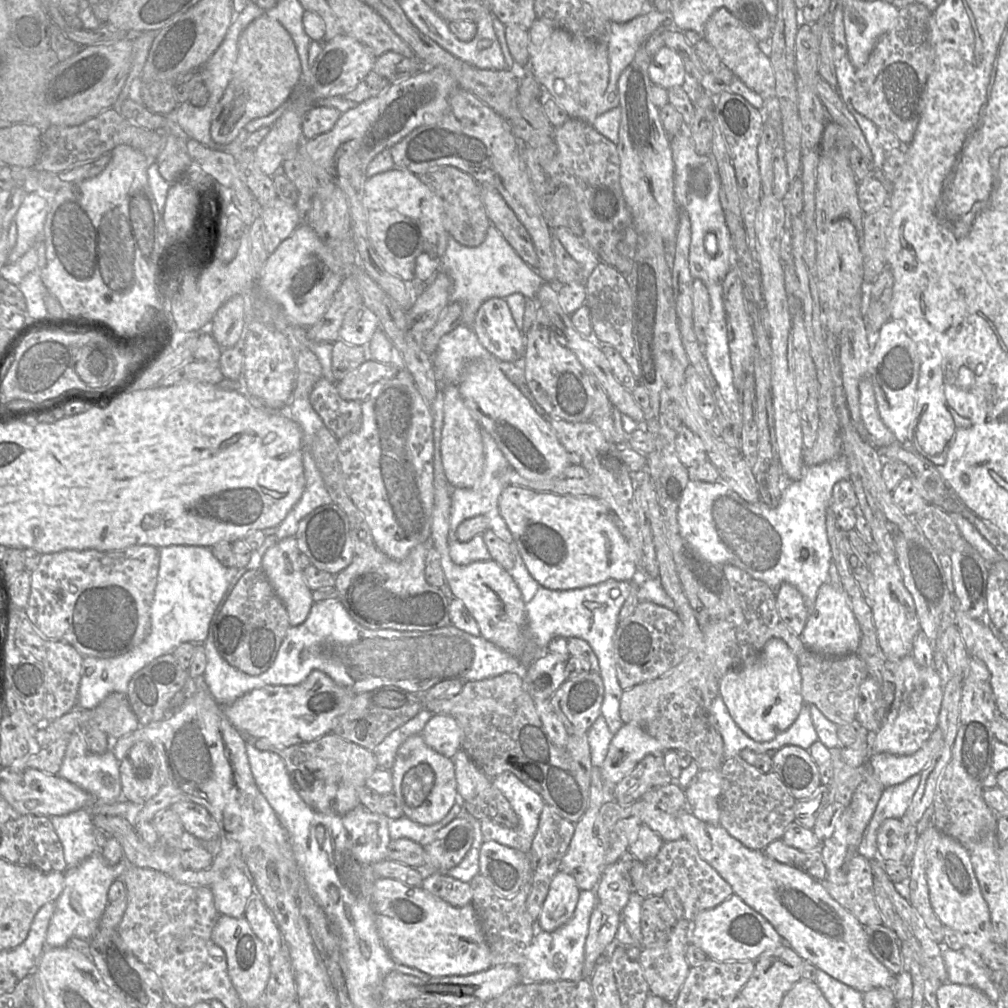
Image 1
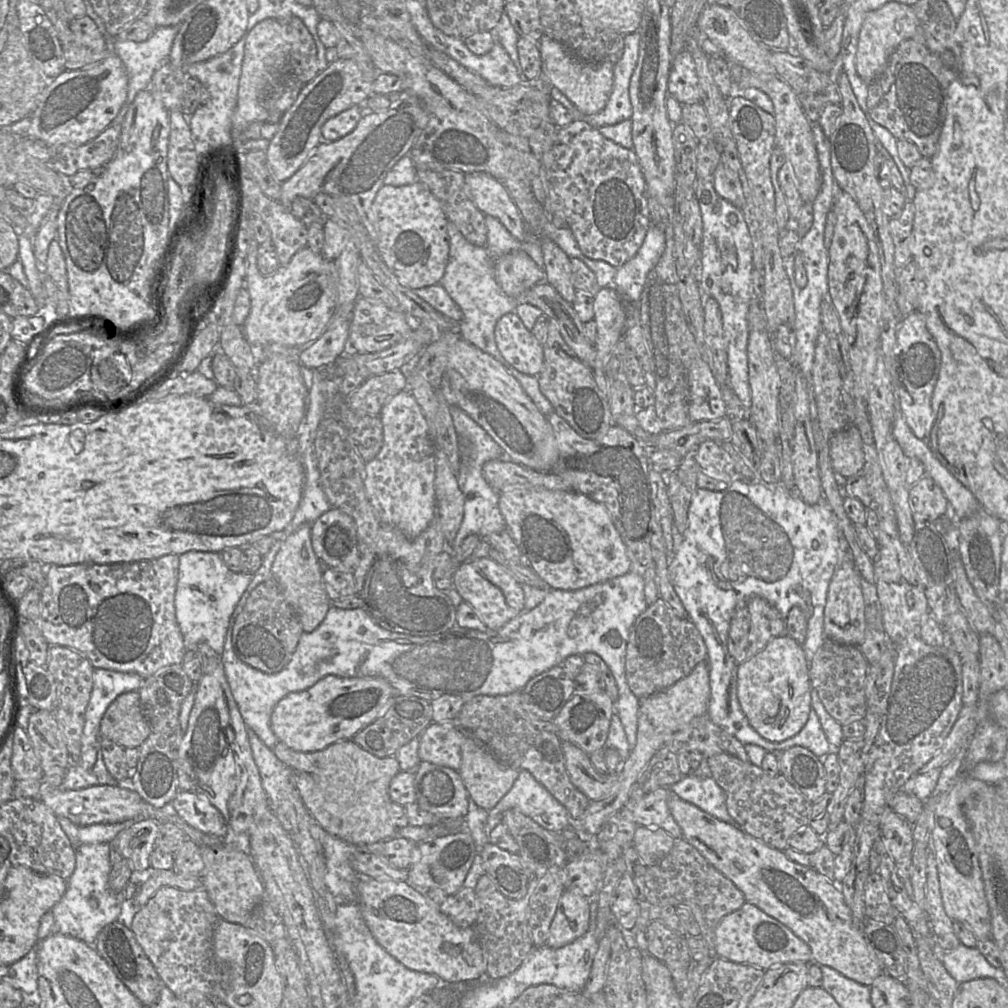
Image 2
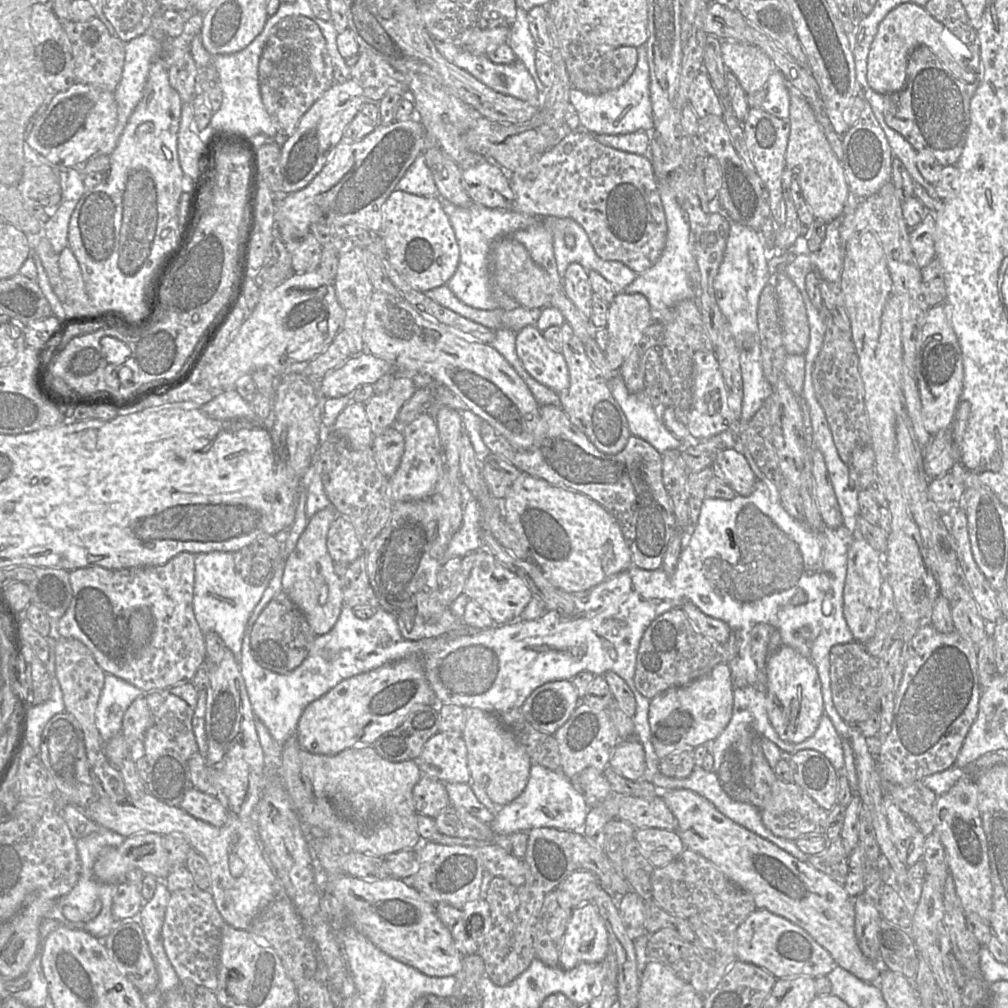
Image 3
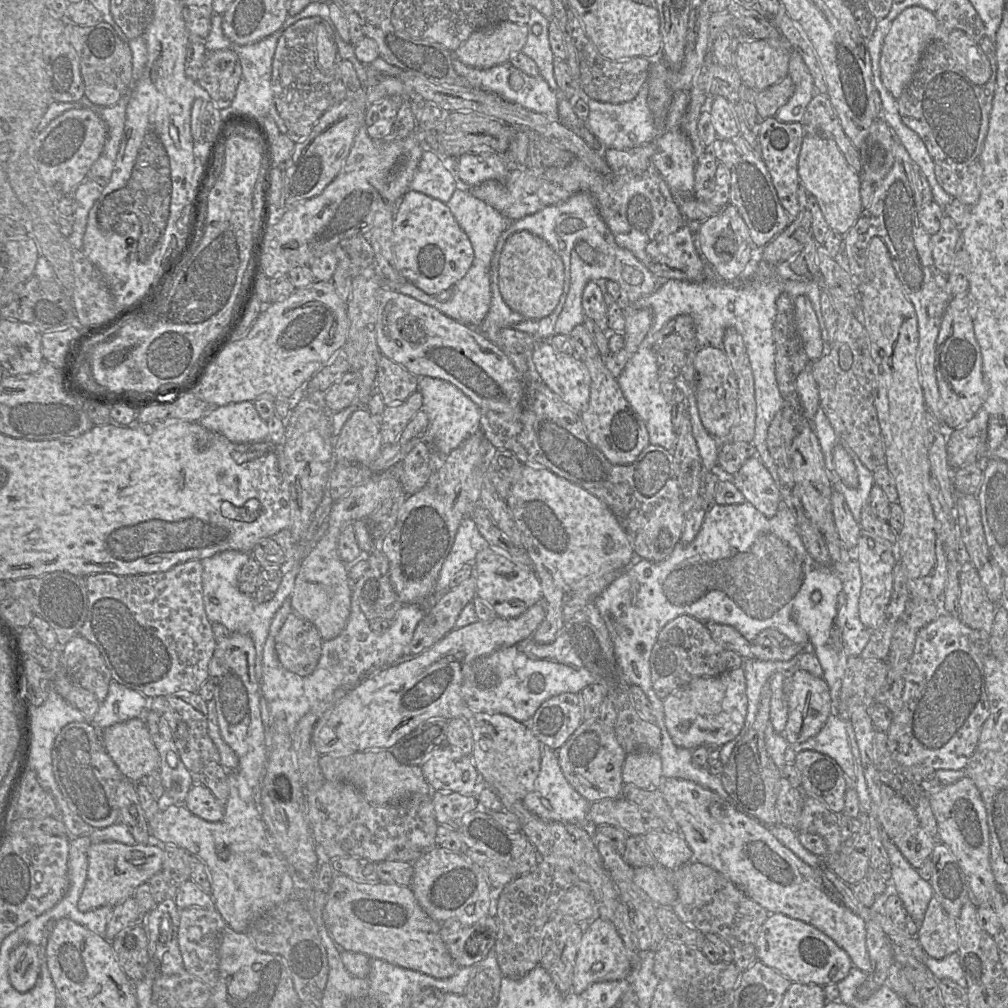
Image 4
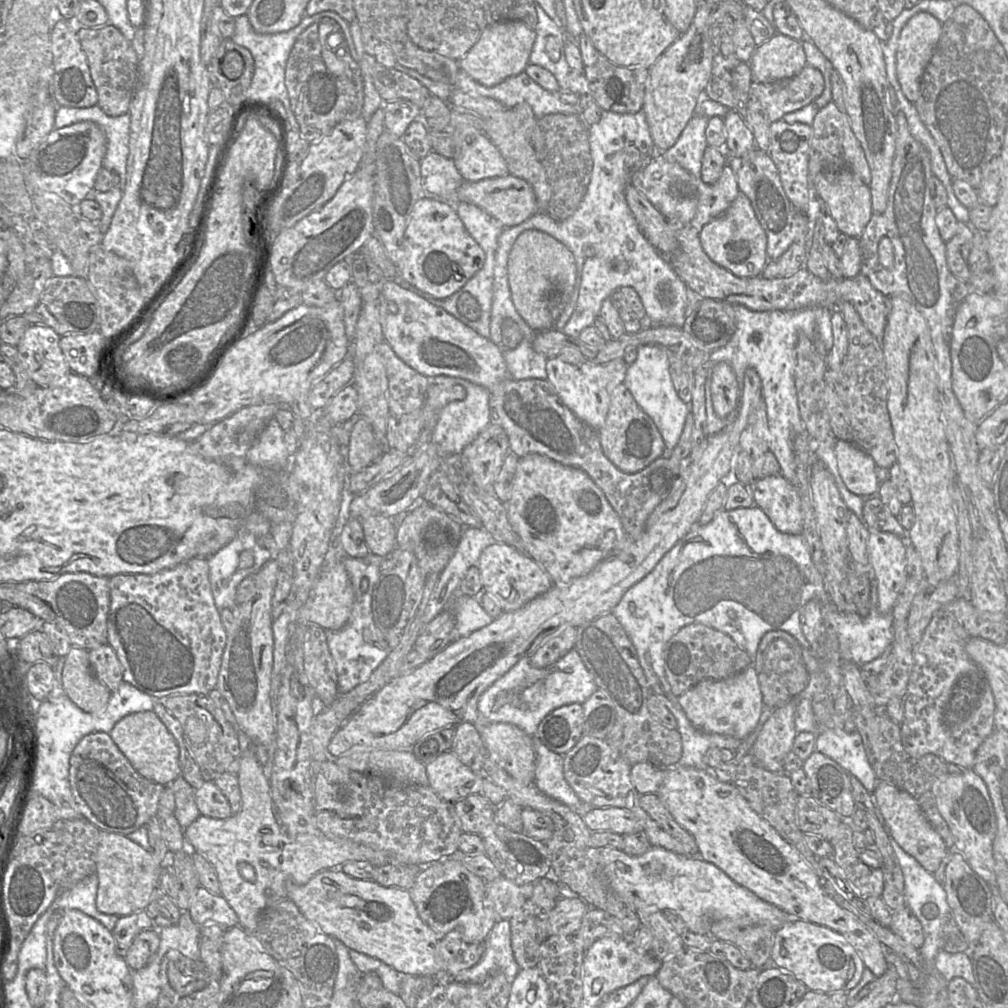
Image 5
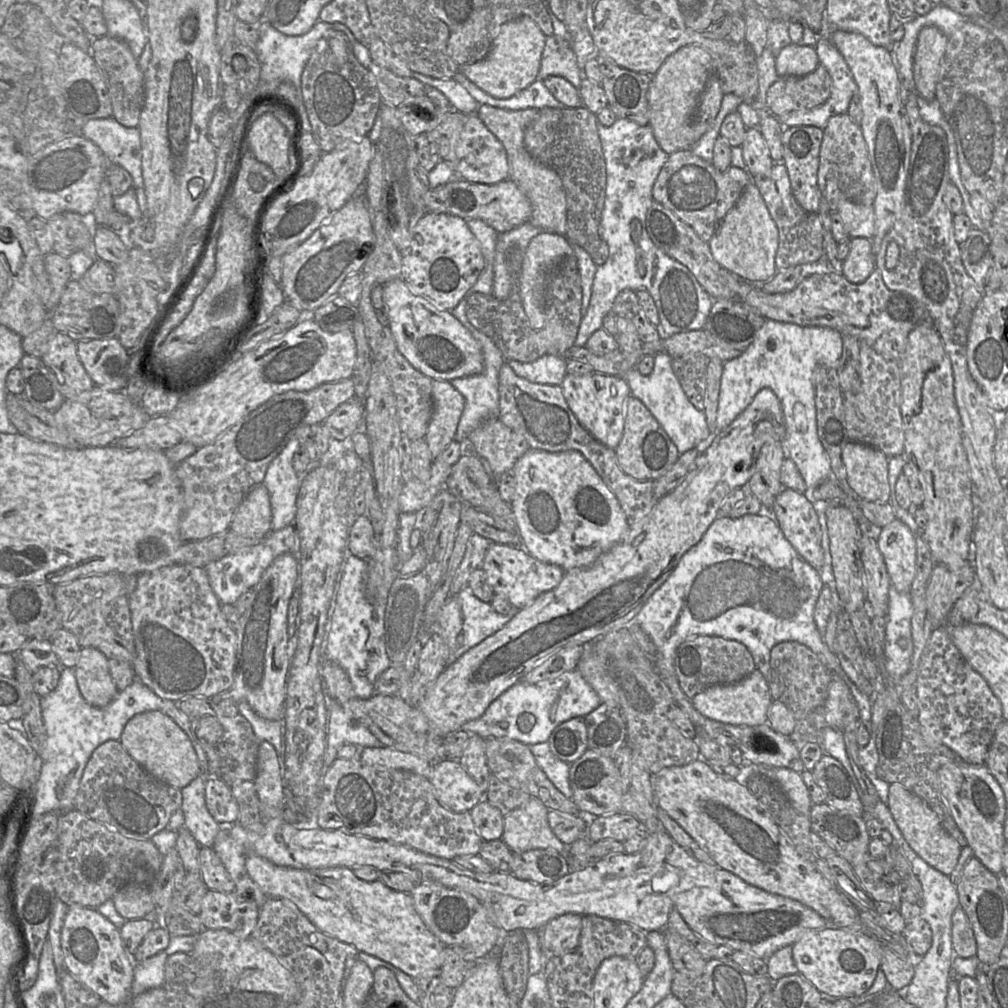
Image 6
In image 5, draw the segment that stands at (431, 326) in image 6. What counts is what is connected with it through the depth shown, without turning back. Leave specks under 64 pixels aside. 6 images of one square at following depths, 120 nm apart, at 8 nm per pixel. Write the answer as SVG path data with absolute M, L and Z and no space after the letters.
M387 280L381 291L379 323L384 341L395 354L427 378L460 378L492 390L509 377L503 354L496 344L393 280Z

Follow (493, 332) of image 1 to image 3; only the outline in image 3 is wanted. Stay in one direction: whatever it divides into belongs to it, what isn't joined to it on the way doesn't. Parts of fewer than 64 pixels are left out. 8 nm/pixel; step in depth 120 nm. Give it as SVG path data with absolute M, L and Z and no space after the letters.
M529 325L516 332L515 349L525 370L538 382L557 394L569 387L564 356L547 343L536 326Z

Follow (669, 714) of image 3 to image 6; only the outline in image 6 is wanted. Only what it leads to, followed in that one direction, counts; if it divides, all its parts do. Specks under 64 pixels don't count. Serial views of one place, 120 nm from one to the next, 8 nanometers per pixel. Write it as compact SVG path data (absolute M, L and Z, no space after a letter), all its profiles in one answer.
M758 669L737 683L711 686L691 699L693 707L706 718L736 726L767 723L772 702L768 682Z

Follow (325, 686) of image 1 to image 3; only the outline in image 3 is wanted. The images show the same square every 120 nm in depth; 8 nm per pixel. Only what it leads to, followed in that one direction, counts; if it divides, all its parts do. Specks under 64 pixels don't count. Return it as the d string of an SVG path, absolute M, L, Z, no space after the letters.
M416 658L401 659L378 669L345 679L321 698L310 703L303 711L296 731L296 739L302 749L317 755L336 755L360 744L372 744L381 735L399 727L418 704L438 705L420 661Z

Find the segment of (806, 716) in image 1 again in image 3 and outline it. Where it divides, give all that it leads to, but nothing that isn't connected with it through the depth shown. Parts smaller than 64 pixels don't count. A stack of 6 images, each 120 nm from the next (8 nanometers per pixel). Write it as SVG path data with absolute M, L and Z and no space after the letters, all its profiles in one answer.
M827 715L820 719L816 732L807 740L793 744L800 749L810 749L822 753L839 774L845 775L843 739L837 733L832 721Z

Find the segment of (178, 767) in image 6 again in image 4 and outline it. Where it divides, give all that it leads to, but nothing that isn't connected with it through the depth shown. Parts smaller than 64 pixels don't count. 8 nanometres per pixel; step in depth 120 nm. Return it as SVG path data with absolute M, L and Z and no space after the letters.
M143 717L104 729L102 740L109 756L131 781L144 782L149 774L158 771L160 755Z

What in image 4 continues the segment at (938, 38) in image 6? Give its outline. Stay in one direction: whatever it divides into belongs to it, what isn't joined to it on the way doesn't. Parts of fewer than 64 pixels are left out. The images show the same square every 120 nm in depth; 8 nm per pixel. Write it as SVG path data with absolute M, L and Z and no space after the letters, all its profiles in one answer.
M922 6L908 7L892 21L883 40L879 63L882 83L894 98L899 98L910 83L923 52L934 40L937 30L935 14Z

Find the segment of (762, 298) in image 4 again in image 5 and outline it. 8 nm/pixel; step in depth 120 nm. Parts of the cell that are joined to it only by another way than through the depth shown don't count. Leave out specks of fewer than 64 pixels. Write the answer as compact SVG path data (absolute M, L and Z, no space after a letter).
M731 304L736 322L736 329L723 347L710 352L712 366L718 362L728 364L734 371L740 396L743 389L745 371L752 368L756 371L762 384L762 397L767 411L770 442L768 450L739 452L732 460L730 472L733 472L740 483L748 486L756 480L752 474L756 458L770 451L780 465L780 475L789 483L795 476L793 440L805 429L801 419L794 380L796 334L803 332L808 338L817 336L825 345L827 352L833 345L831 310L822 307L809 307L798 311L753 311L743 305Z

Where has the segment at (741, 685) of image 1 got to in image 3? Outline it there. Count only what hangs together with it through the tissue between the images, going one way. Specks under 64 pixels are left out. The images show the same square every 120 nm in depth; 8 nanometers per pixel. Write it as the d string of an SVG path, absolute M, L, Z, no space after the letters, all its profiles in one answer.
M781 645L765 667L765 709L778 736L788 743L801 743L816 732L824 715L821 681L812 661L788 645Z

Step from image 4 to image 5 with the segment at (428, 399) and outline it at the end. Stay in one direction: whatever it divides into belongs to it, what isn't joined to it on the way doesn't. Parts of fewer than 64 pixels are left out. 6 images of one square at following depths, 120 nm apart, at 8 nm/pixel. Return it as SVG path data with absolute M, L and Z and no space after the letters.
M437 376L429 378L432 385L444 387L461 386L466 391L463 400L453 401L442 408L438 415L435 427L431 431L431 443L436 446L439 454L453 455L459 454L469 445L477 435L490 423L489 399L490 390L473 384L465 379Z

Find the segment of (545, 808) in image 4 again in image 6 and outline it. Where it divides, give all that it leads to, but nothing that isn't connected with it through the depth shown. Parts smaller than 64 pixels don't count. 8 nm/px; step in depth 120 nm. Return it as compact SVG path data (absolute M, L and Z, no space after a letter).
M547 742L529 745L538 766L554 786L567 798L572 799L573 791L569 782L570 764L557 758Z

